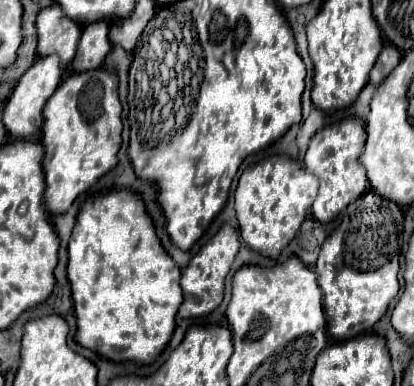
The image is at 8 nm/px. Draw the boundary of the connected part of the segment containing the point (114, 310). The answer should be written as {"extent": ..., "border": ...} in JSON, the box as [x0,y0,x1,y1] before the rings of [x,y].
{"extent":[68,189,182,363],"border":[[[112,189],[90,195],[78,209],[68,255],[68,279],[78,317],[78,343],[110,361],[152,363],[172,337],[174,319],[182,303],[182,291],[178,285],[180,267],[164,251],[142,195],[128,189]]]}

